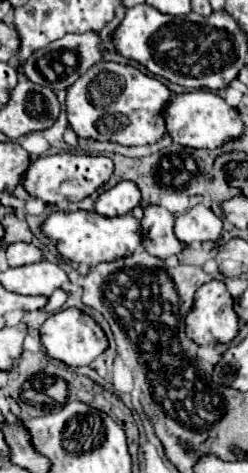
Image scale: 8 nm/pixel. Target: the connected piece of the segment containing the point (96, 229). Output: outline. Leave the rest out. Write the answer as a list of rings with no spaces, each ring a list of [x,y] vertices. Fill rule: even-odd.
[[[58,211],[44,221],[42,231],[46,233],[46,237],[56,241],[58,253],[64,259],[74,263],[88,263],[88,265],[130,257],[134,249],[142,243],[140,221],[132,213],[120,217],[102,217],[98,213],[88,213],[88,211],[70,211],[70,213]]]

